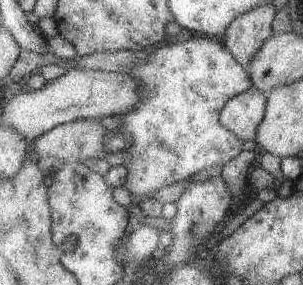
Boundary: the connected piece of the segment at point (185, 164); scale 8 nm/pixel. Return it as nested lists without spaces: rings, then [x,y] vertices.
[[[189,35],[187,38],[178,37],[174,40],[168,40],[165,43],[161,44],[161,46],[155,48],[155,50],[148,56],[146,61],[141,65],[136,65],[129,72],[125,72],[131,76],[134,76],[135,79],[141,83],[141,92],[142,92],[142,101],[140,104],[131,112],[121,114],[121,124],[119,124],[119,128],[121,128],[121,132],[125,134],[125,136],[129,136],[129,140],[131,140],[128,149],[121,150],[127,153],[130,159],[125,164],[128,169],[127,183],[124,184],[124,188],[128,189],[128,192],[132,195],[132,200],[134,201],[135,206],[142,206],[140,204],[142,201],[147,201],[156,193],[159,193],[161,190],[165,189],[165,186],[169,186],[178,181],[184,181],[191,176],[204,176],[209,175],[211,178],[215,176],[217,173],[221,173],[222,169],[231,161],[237,158],[237,156],[241,155],[241,151],[244,150],[245,139],[241,139],[237,134],[228,130],[221,123],[221,114],[223,108],[227,105],[227,102],[231,101],[231,98],[238,96],[240,93],[247,91],[252,88],[252,79],[250,76],[250,72],[245,69],[233,55],[231,50],[227,49],[227,46],[223,43],[221,39],[217,39],[215,37],[207,37],[207,36],[198,36],[198,35]]]

